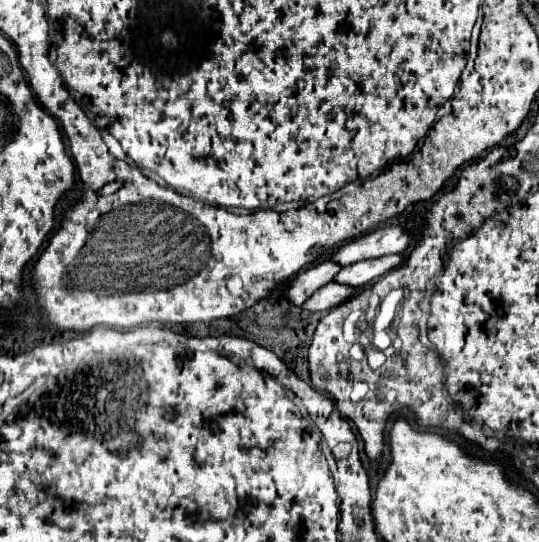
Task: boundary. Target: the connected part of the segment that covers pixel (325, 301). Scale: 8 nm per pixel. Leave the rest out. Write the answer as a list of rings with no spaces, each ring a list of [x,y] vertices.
[[[328,282],[326,286],[318,288],[302,304],[302,308],[306,312],[324,312],[324,310],[330,310],[330,308],[342,304],[346,298],[350,298],[352,292],[354,292],[354,288],[348,288],[348,286],[342,286],[342,284],[336,284],[336,282]]]

